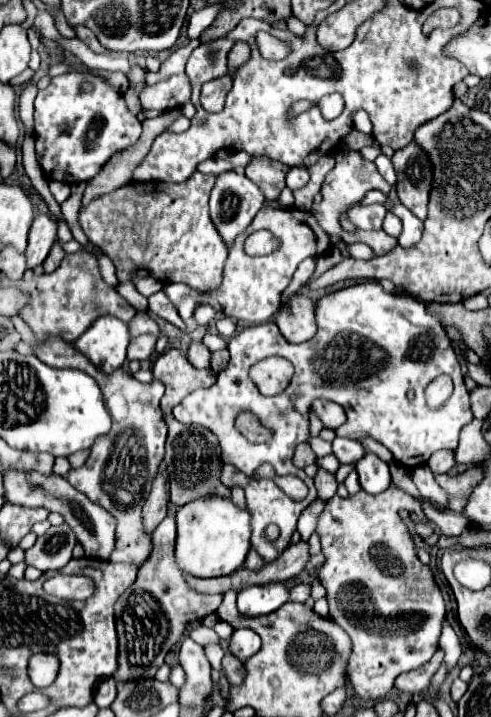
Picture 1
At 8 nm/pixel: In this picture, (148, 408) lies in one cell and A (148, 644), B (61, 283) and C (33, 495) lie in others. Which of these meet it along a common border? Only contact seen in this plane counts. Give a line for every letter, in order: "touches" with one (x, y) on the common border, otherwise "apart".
A: touches (150, 552)
B: touches (56, 336)
C: touches (98, 505)

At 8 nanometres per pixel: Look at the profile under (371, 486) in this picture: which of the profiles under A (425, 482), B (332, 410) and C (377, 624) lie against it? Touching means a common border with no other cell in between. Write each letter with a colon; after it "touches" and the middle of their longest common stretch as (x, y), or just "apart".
A: apart
B: apart
C: touches (376, 493)

